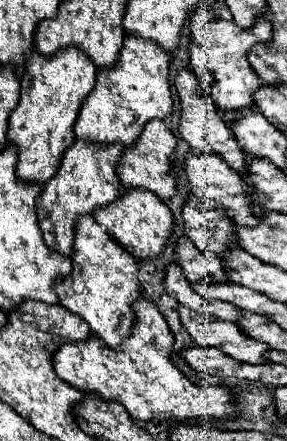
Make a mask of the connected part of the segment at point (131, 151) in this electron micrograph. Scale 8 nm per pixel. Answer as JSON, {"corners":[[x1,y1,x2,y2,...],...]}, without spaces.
{"corners":[[151,120,149,124,145,124,141,138,137,138,137,142,133,142,131,146,123,148,121,162,117,164,117,176,123,188,147,188,159,198,169,200,175,194,175,184,177,184,175,172,171,168,173,150,175,150,175,136,167,128,165,120]]}

